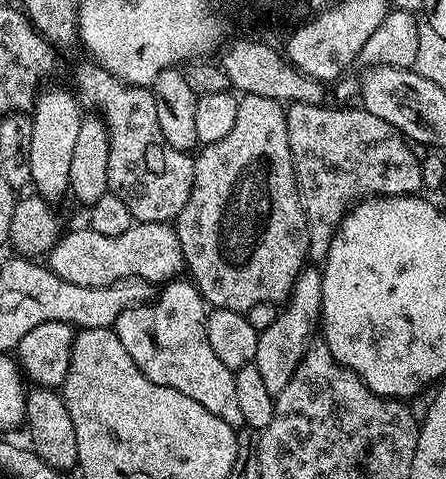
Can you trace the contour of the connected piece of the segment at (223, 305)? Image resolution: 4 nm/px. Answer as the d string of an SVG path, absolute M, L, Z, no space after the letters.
M240 95L235 124L231 127L231 132L227 132L227 136L223 136L223 140L219 140L215 144L201 146L196 155L195 180L191 188L191 196L187 196L187 204L183 204L183 212L179 212L179 216L175 219L176 226L177 242L181 245L181 254L185 257L186 268L189 269L188 277L212 309L244 312L255 308L255 304L264 302L281 304L289 298L296 278L309 258L309 237L307 236L307 216L303 212L303 204L299 200L299 188L295 180L291 144L287 140L287 124L282 103L271 100L267 96Z

